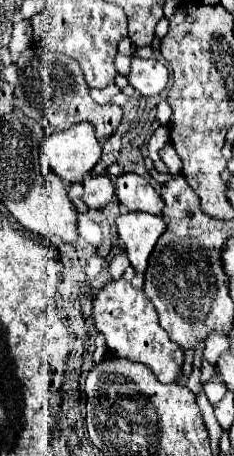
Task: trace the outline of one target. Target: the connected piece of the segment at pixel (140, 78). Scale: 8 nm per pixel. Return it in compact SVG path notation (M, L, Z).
M132 59L128 83L142 95L158 95L168 83L168 69L158 59Z

